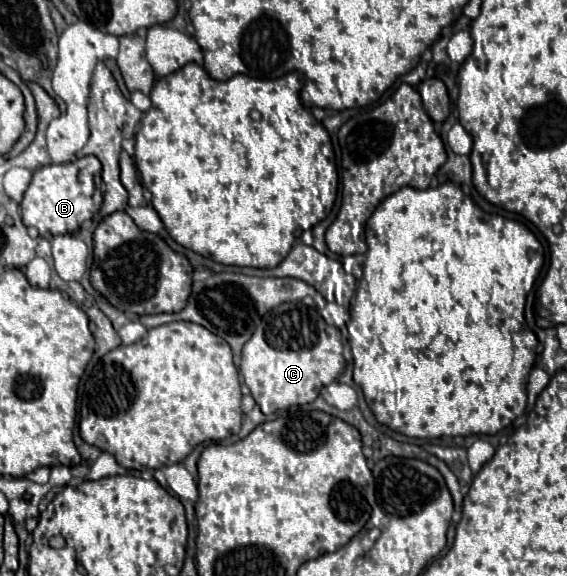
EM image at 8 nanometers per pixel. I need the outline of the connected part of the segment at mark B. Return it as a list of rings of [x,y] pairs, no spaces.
[[[84,156],[66,164],[46,164],[34,170],[34,176],[20,202],[22,220],[26,226],[38,228],[42,238],[52,238],[64,232],[76,232],[78,226],[92,218],[102,206],[102,166],[96,156]]]

